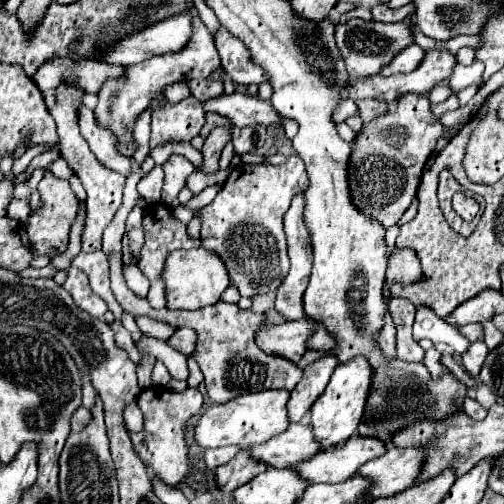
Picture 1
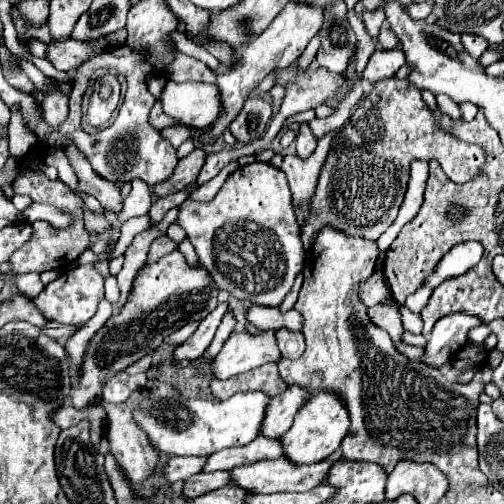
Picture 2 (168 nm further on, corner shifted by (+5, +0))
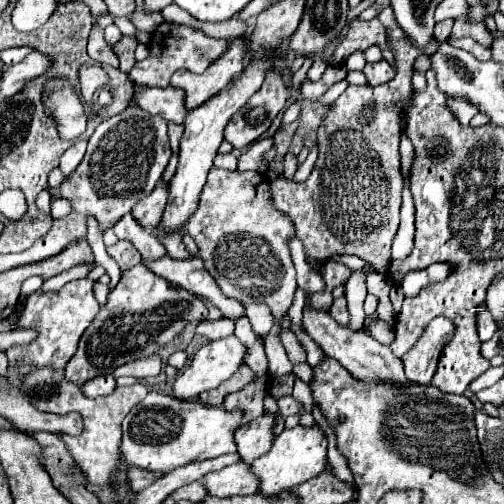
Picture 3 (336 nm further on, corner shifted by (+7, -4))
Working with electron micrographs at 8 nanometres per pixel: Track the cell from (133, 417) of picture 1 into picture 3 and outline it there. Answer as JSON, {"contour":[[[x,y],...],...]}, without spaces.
{"contour":[[[106,375],[106,377],[94,377],[92,381],[88,381],[84,387],[82,387],[82,393],[86,397],[106,397],[110,395],[112,391],[116,391],[116,379],[112,375]]]}

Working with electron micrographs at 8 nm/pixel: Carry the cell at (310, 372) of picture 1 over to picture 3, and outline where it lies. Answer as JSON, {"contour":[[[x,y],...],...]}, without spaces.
{"contour":[[[266,413],[236,431],[236,445],[238,445],[238,453],[244,463],[250,465],[254,459],[268,453],[276,437],[274,433],[276,417],[278,417],[276,413]]]}

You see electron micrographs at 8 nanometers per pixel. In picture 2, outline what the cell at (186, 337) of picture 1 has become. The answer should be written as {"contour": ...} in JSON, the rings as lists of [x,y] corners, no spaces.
{"contour":[[[218,303],[218,307],[212,313],[208,313],[206,319],[200,321],[200,327],[196,329],[196,333],[174,349],[174,359],[190,359],[190,361],[198,359],[212,343],[212,337],[226,313],[226,307],[228,307],[226,303]]]}

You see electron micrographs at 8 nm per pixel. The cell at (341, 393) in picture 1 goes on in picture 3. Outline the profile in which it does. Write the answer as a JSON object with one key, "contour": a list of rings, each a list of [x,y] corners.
{"contour":[[[314,423],[312,427],[296,425],[294,429],[284,429],[276,437],[272,449],[252,463],[252,471],[260,479],[260,493],[276,495],[284,489],[298,487],[300,483],[320,475],[326,467],[326,453],[328,453],[328,437],[318,423]]]}

